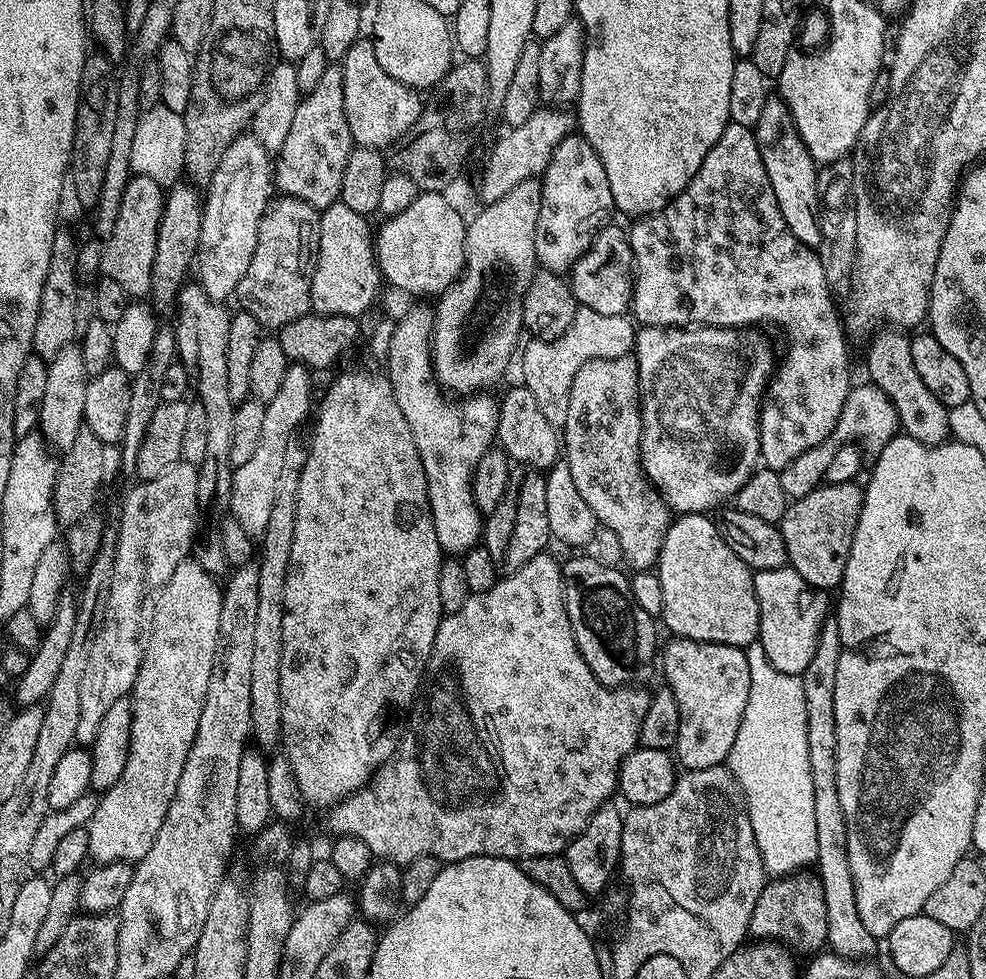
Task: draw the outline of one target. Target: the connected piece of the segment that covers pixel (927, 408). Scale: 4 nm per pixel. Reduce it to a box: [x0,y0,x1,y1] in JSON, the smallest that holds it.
[867,326,952,444]

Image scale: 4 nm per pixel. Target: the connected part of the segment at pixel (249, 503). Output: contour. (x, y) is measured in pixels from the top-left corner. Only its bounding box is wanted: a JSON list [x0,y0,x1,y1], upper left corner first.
[230,363,314,538]

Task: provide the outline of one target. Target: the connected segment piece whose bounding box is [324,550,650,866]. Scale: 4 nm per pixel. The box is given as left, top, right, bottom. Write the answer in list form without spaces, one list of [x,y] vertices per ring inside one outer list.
[[[545,550],[530,558],[530,562],[526,562],[517,572],[507,573],[503,578],[497,579],[496,585],[490,590],[469,594],[458,610],[447,613],[441,619],[434,638],[432,658],[426,669],[427,675],[432,675],[440,687],[440,700],[425,702],[420,717],[413,722],[408,737],[401,742],[396,757],[389,764],[381,763],[363,788],[356,789],[327,809],[325,816],[328,817],[324,824],[332,831],[333,837],[362,838],[362,842],[370,846],[373,857],[401,866],[423,856],[433,856],[441,862],[465,860],[471,856],[497,856],[503,860],[519,862],[527,856],[554,856],[563,853],[569,840],[582,834],[586,822],[590,822],[590,814],[594,814],[598,806],[613,799],[618,788],[620,764],[640,743],[640,727],[642,718],[646,718],[650,692],[644,686],[609,688],[592,673],[578,650],[570,618],[564,609],[561,565],[558,560],[556,564],[550,552]]]

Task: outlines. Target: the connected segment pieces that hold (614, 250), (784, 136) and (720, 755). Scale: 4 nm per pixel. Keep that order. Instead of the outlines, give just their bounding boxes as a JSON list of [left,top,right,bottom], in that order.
[[570,222,632,316],[754,99,822,249],[658,638,750,772]]

